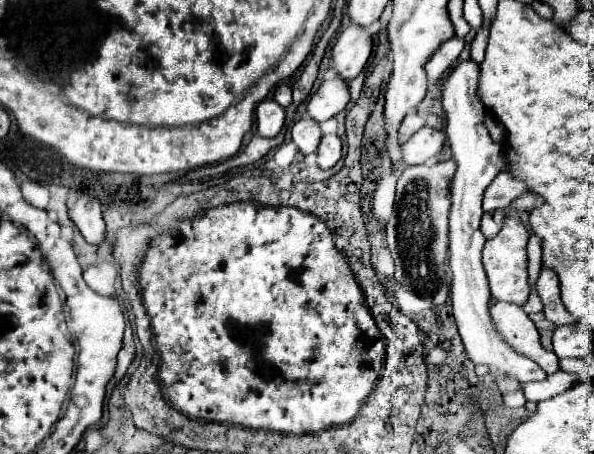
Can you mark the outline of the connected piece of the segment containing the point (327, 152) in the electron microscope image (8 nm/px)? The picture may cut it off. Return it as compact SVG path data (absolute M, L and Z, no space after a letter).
M324 134L320 140L320 146L316 150L316 164L324 170L332 168L342 156L342 144L336 134Z

